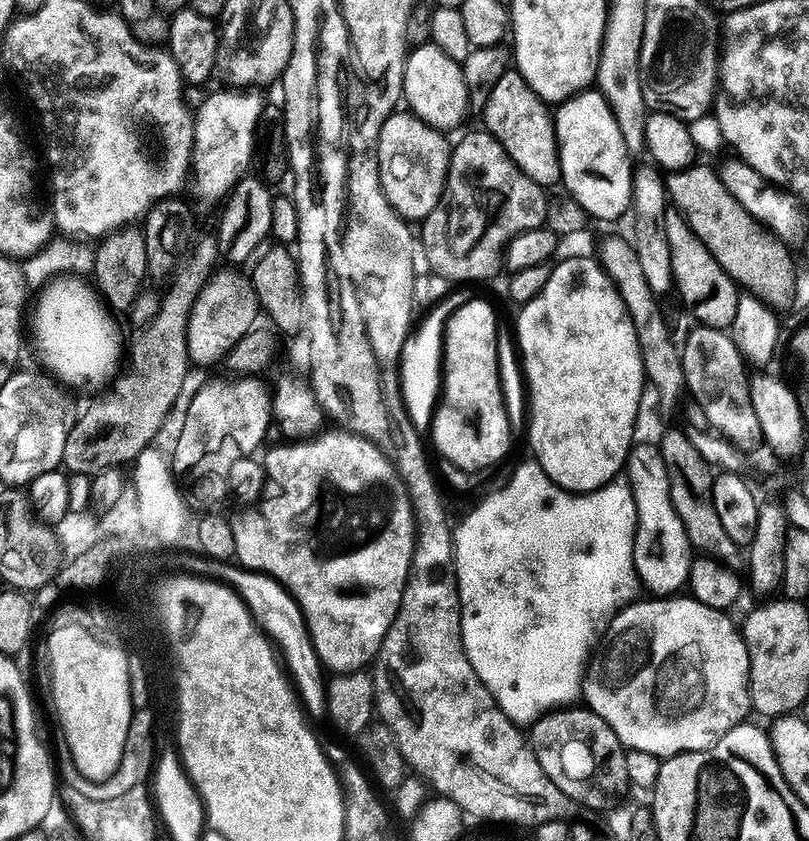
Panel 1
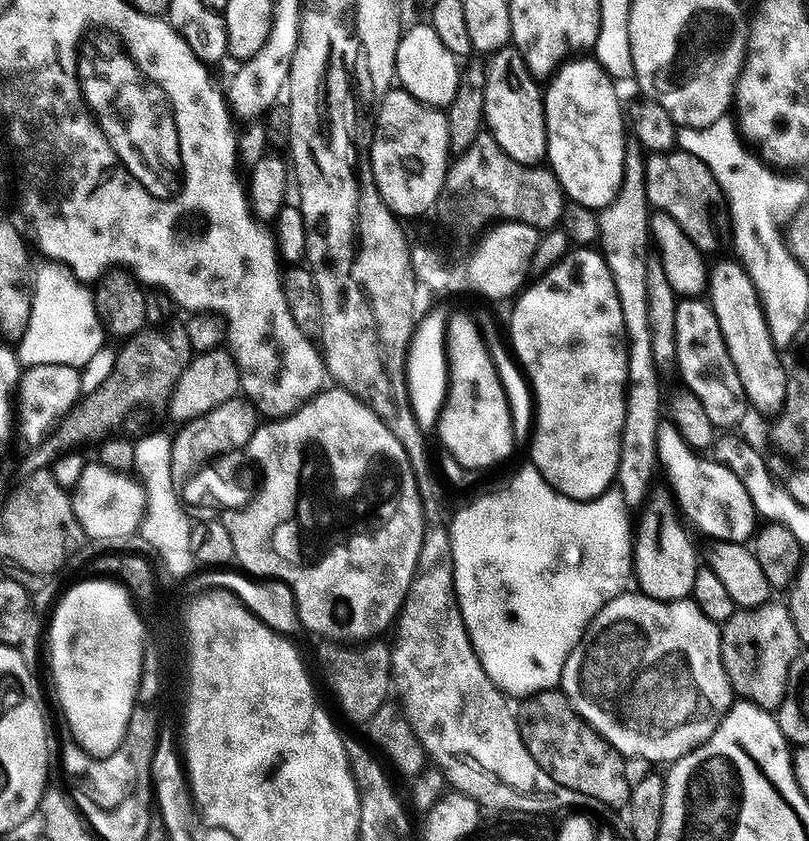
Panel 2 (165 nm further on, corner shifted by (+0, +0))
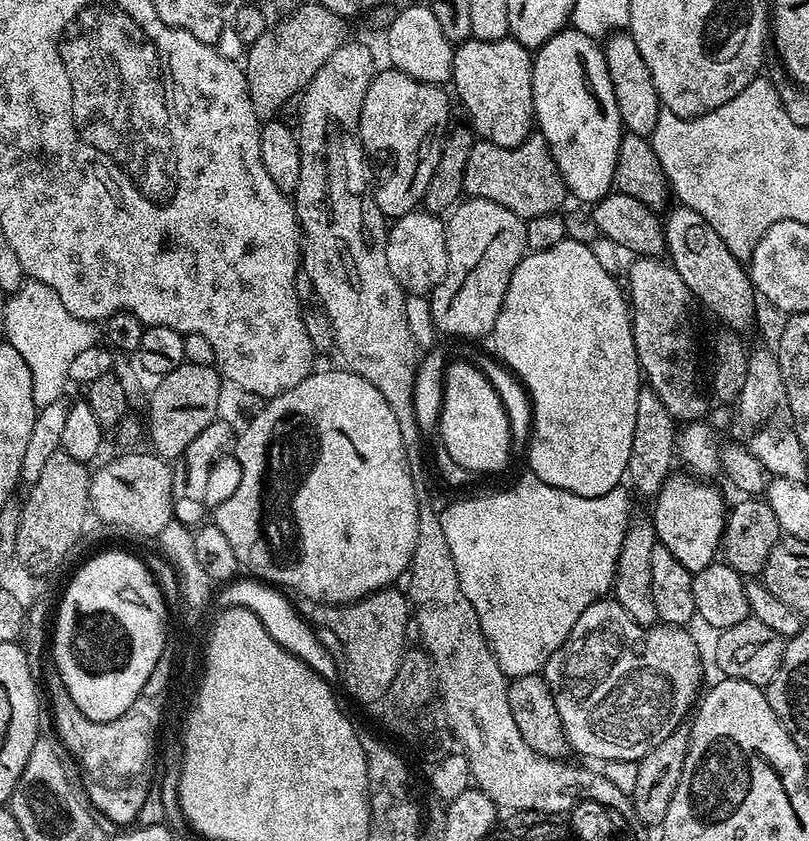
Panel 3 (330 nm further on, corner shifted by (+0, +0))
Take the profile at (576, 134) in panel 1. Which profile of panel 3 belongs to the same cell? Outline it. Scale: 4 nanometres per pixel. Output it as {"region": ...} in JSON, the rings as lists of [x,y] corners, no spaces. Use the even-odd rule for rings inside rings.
{"region":[[[573,26],[554,34],[541,48],[535,49],[532,58],[532,85],[534,86],[534,124],[539,135],[548,144],[548,153],[554,158],[564,179],[564,187],[588,206],[613,191],[614,166],[618,162],[618,146],[622,125],[618,114],[618,102],[614,102],[614,86],[610,86],[610,74],[606,70],[604,49],[595,44],[584,32]]]}

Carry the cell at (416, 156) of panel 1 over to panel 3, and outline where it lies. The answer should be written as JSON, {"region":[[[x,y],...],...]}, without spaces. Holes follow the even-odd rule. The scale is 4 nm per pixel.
{"region":[[[391,66],[385,72],[377,71],[366,90],[366,98],[360,100],[360,146],[374,169],[374,199],[385,218],[397,218],[417,211],[418,205],[430,186],[430,174],[440,161],[440,145],[449,131],[448,96],[439,84],[427,84],[410,78]]]}

